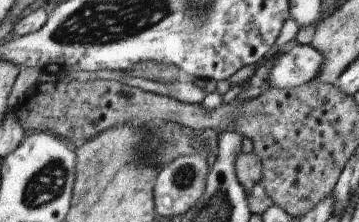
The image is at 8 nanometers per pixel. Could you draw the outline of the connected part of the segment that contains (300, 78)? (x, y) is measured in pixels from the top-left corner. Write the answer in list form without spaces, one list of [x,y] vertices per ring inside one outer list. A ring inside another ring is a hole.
[[[297,44],[290,51],[279,55],[276,65],[270,71],[271,88],[297,87],[315,80],[319,73],[320,65],[323,63],[321,53],[311,44]]]

